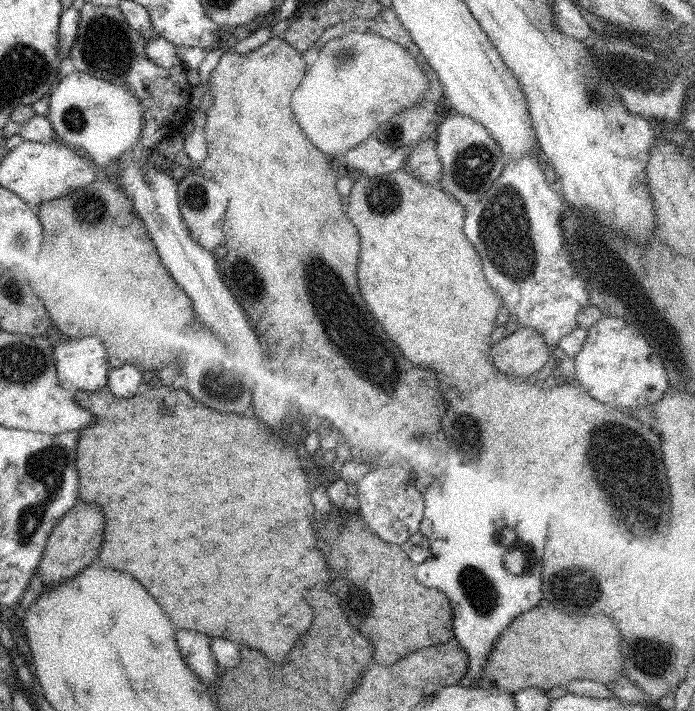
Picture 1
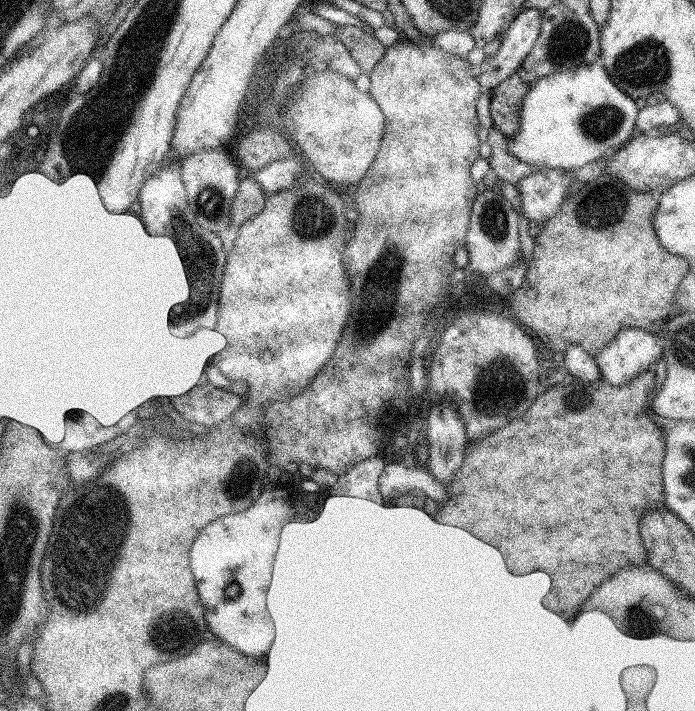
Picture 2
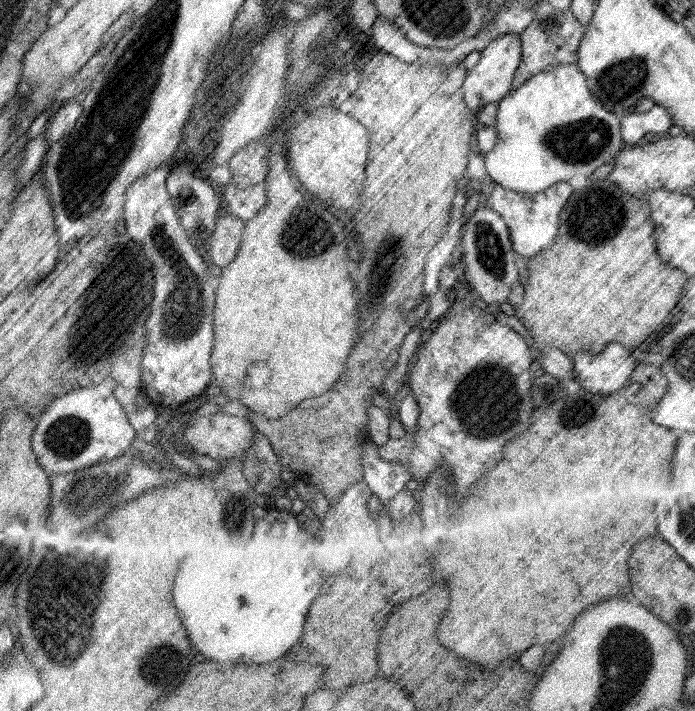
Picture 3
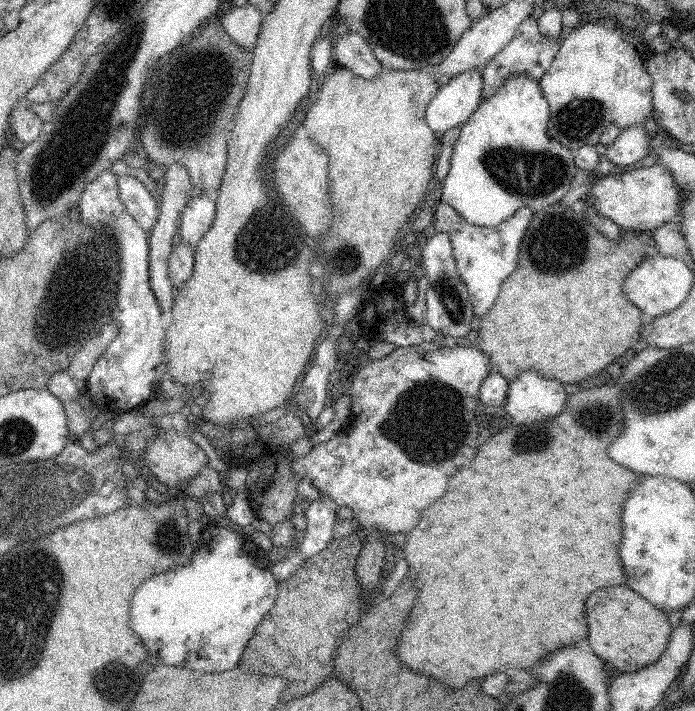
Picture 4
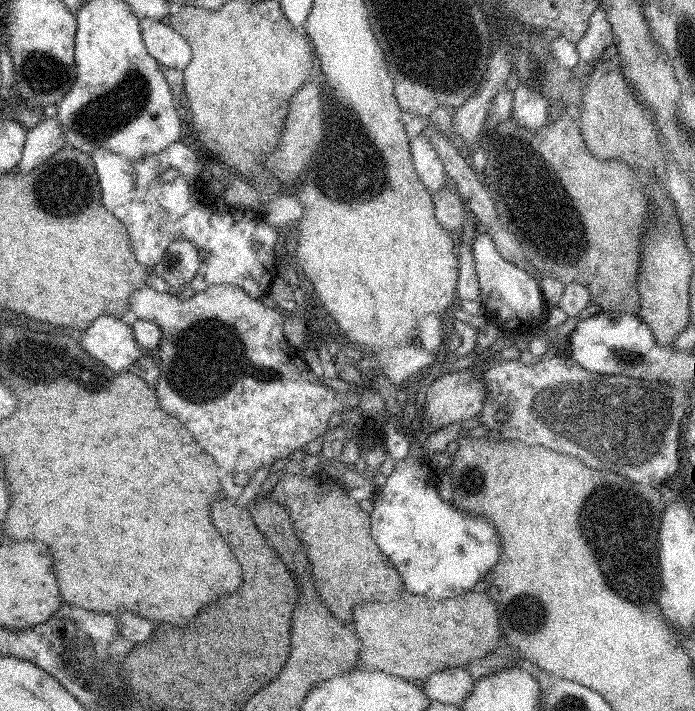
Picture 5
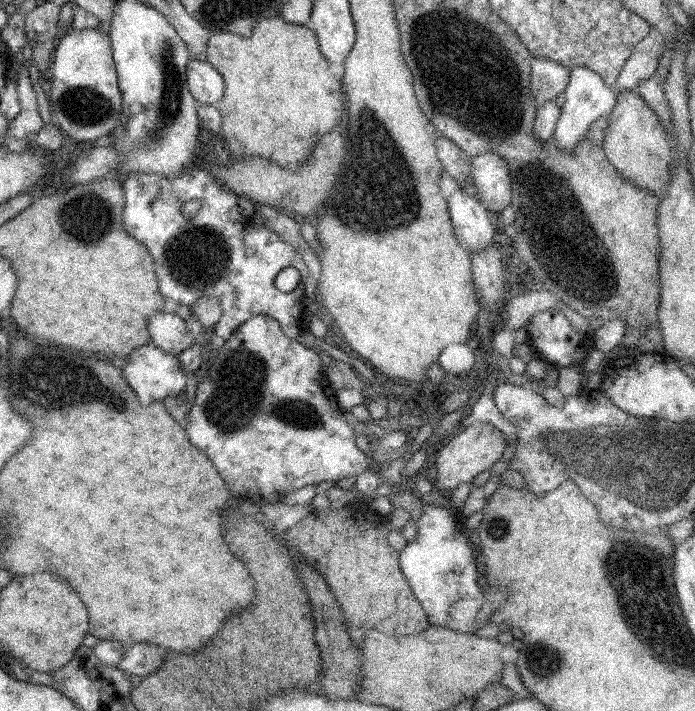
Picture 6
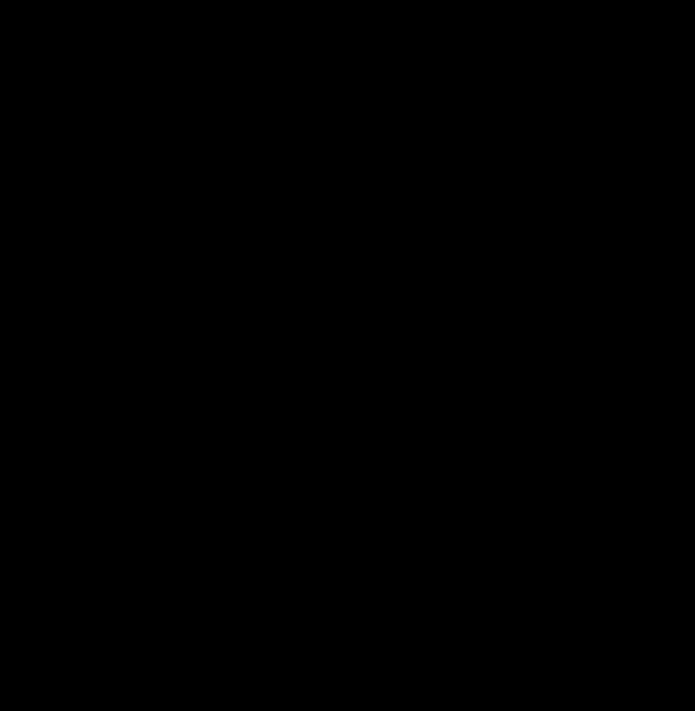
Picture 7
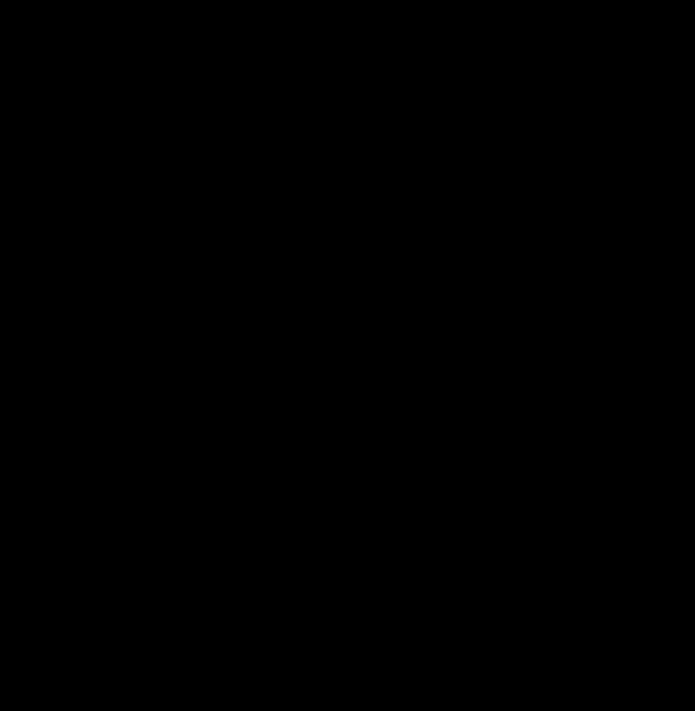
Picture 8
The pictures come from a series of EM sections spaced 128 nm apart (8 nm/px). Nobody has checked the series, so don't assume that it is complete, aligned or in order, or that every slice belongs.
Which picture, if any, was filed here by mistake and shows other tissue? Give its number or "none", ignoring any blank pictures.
none

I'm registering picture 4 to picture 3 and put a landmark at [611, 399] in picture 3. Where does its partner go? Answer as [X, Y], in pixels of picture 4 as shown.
[556, 431]

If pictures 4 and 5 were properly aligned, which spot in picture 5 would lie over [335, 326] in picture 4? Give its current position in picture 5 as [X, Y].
[296, 261]

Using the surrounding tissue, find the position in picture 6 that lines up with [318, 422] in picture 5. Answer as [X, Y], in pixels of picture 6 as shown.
[348, 456]

